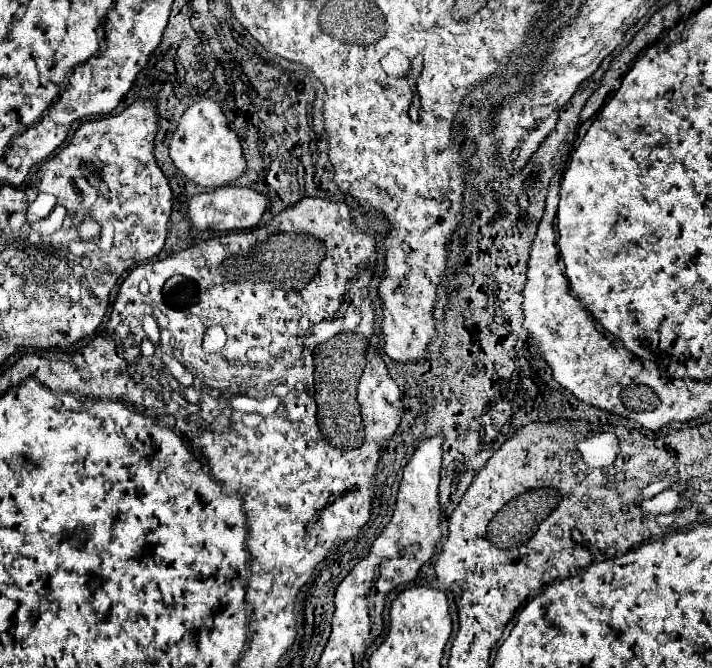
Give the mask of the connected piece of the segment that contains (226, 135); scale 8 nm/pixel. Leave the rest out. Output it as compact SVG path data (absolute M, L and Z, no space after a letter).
M202 98L194 102L184 112L170 140L170 158L188 180L208 188L226 186L246 172L246 160L240 140L236 132L228 128L228 120L222 114L220 106L210 98Z

